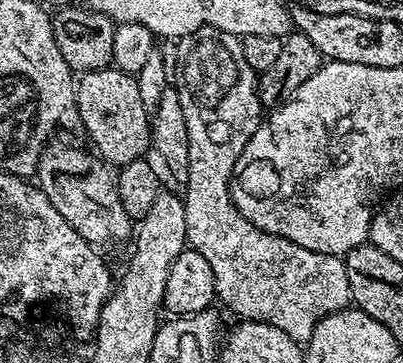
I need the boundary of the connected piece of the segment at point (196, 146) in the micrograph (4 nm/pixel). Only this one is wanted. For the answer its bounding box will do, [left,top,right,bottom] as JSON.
[174,27,352,345]

